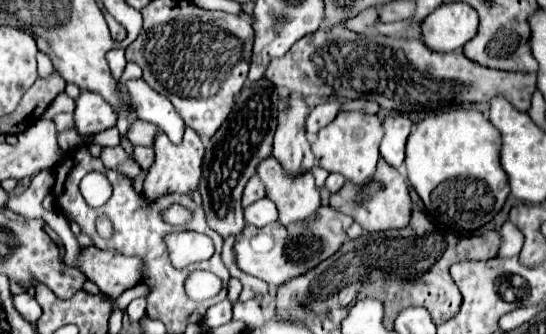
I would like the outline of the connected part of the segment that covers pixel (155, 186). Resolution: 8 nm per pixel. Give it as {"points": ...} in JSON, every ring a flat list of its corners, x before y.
{"points":[[186,128,182,144,172,144,168,136,164,136,164,132,158,132,154,138,154,164,146,174,142,194,148,196,148,200,154,200,170,192,192,192,198,186,198,180,202,174,202,168,200,168,202,156,204,156,204,144,192,128]]}

